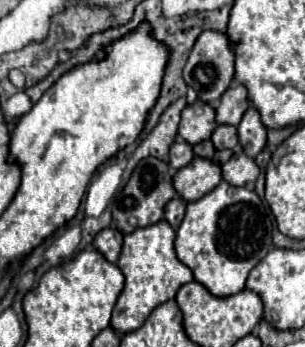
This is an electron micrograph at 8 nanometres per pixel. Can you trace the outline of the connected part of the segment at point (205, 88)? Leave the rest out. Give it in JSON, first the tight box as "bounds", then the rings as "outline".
{"bounds":[184,32,234,104],"outline":[[[202,32],[190,52],[190,58],[184,66],[184,82],[196,90],[198,98],[206,104],[214,104],[222,96],[222,92],[230,86],[234,78],[234,54],[230,50],[230,40],[220,32]]]}

